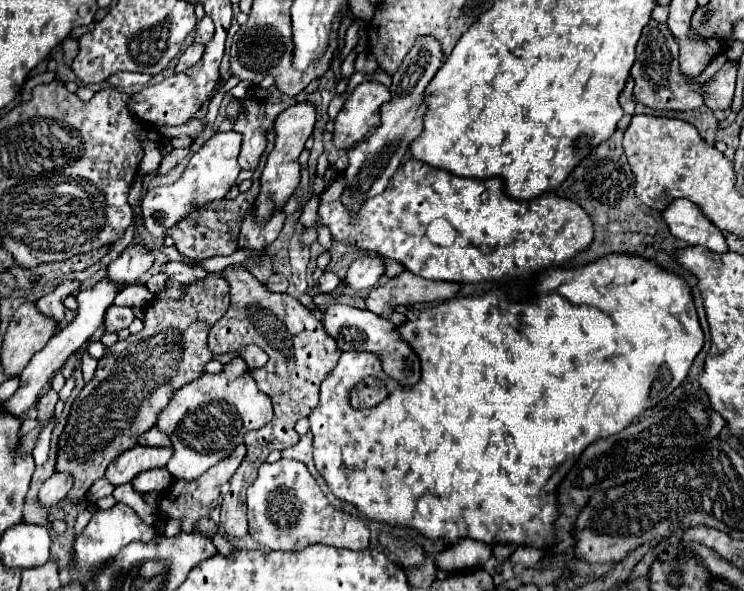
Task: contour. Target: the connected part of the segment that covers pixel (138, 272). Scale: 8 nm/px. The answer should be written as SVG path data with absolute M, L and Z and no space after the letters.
M134 244L126 248L116 260L108 264L108 280L120 284L134 284L154 262L154 254L144 246Z

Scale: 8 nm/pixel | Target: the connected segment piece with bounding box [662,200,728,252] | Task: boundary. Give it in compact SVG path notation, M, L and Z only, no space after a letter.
M674 200L664 208L662 218L666 220L672 236L688 244L700 244L712 252L728 250L724 234L690 200Z

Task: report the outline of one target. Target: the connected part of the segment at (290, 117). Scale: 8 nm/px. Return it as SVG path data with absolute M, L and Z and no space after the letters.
M300 102L300 104L294 104L292 108L284 110L278 118L276 118L276 144L274 144L274 150L268 154L268 160L266 160L266 166L262 170L262 176L260 176L260 194L258 198L254 200L254 220L256 224L264 224L268 222L268 218L282 210L286 206L286 202L290 200L290 196L296 192L298 184L300 184L300 164L298 164L298 156L300 152L304 150L304 144L308 140L308 136L312 134L314 130L314 122L316 122L316 112L314 112L314 106L310 102Z

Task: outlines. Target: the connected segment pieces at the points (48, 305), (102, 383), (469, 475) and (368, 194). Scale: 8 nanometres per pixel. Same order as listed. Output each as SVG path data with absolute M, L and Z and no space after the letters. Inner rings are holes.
M62 282L54 292L42 296L40 300L36 300L36 308L40 314L56 320L58 324L64 322L64 314L66 314L66 308L64 308L64 298L72 292L76 292L80 286L80 282Z
M208 274L184 286L180 298L154 298L144 308L144 328L106 348L98 360L94 378L82 388L72 404L68 424L58 444L58 472L70 472L74 486L70 502L78 502L92 482L104 478L106 466L138 444L138 436L154 428L160 412L174 392L206 372L210 360L228 364L234 354L214 356L206 346L210 326L228 310L230 288L222 274Z
M622 254L606 256L604 260L592 262L580 268L550 268L536 276L534 300L516 302L504 298L504 288L494 288L484 296L472 298L454 298L438 308L422 310L416 322L406 322L398 330L404 340L416 350L422 360L422 378L414 388L398 386L390 376L384 376L380 360L368 352L344 352L336 364L336 368L326 376L320 390L320 402L310 414L310 430L314 436L314 464L320 476L326 480L332 494L350 502L360 514L374 522L386 522L390 526L408 526L418 530L428 540L440 540L448 546L456 544L460 538L472 538L484 542L488 546L496 544L516 544L548 550L558 544L556 536L556 520L560 516L558 510L558 494L556 488L562 478L556 478L556 472L566 464L576 460L584 448L588 448L598 438L606 438L622 432L628 424L636 422L646 410L658 406L666 400L686 378L696 354L702 350L704 334L698 324L696 308L690 296L688 286L682 278L672 272L662 270L652 260L628 258ZM364 378L378 378L386 382L388 398L378 406L368 410L356 410L350 406L350 392Z
M426 36L416 42L416 46L410 50L410 54L400 64L398 72L392 76L394 80L390 88L392 100L382 104L380 108L382 124L374 130L374 134L370 134L366 140L362 140L360 144L348 150L350 166L344 172L346 186L342 192L342 204L350 212L358 212L366 200L386 190L388 182L392 180L394 172L398 170L402 162L402 156L408 152L410 142L422 132L422 116L426 112L422 96L424 96L428 82L434 78L436 70L440 68L440 64L442 64L440 44L432 36Z

